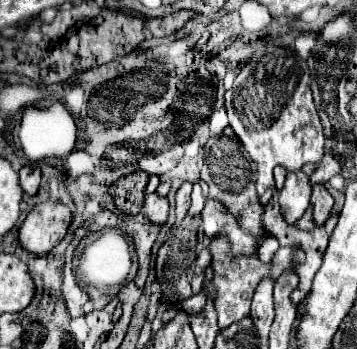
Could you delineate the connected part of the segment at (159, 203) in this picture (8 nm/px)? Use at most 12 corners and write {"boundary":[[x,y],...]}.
{"boundary":[[148,194],[144,208],[154,224],[168,218],[168,202]]}

